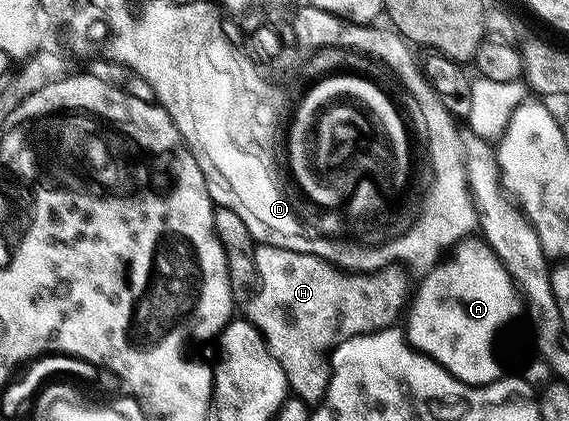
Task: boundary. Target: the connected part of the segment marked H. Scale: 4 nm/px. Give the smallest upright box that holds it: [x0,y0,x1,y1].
[245,243,409,405]

